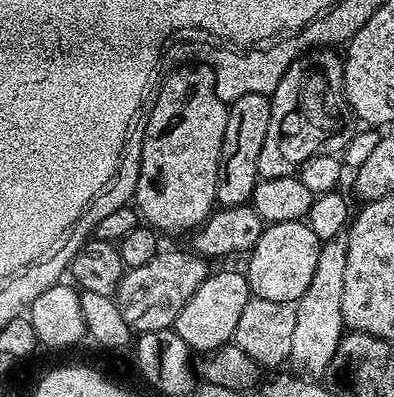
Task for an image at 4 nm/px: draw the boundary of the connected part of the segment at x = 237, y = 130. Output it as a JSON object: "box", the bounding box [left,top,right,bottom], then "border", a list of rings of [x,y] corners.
{"box":[215,93,270,207],"border":[[[245,93],[245,97],[237,97],[229,104],[225,138],[221,145],[221,157],[218,159],[215,199],[220,206],[236,207],[250,202],[253,189],[259,180],[257,159],[265,141],[265,134],[269,130],[270,112],[270,98],[261,93]]]}

